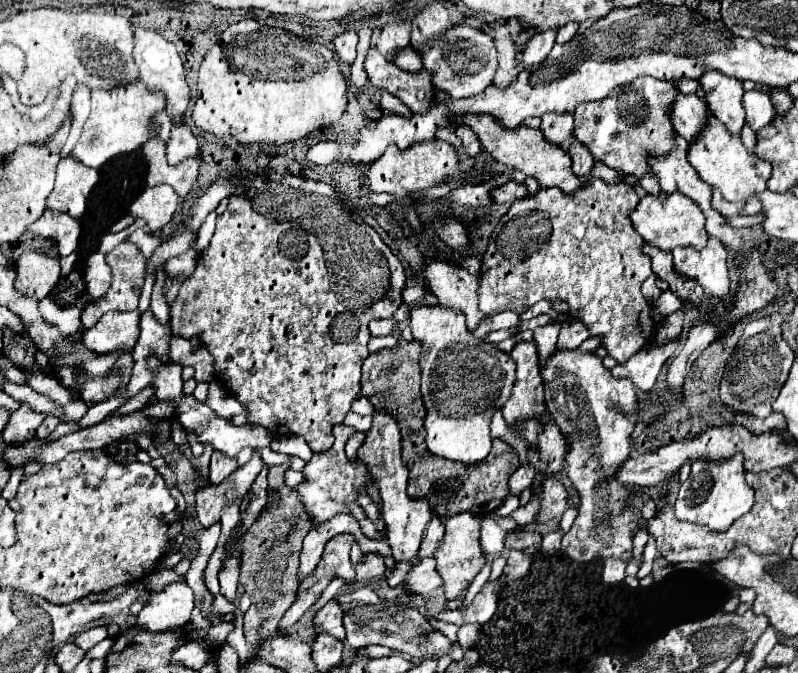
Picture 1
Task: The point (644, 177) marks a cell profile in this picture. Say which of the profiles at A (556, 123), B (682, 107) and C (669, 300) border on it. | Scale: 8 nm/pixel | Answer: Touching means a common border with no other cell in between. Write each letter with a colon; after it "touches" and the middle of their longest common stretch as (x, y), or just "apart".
A: touches (572, 126)
B: touches (670, 114)
C: apart

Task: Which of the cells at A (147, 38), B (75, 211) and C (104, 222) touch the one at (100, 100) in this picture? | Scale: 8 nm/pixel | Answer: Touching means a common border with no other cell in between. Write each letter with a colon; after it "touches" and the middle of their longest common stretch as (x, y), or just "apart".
A: touches (155, 90)
B: touches (83, 163)
C: touches (117, 156)

